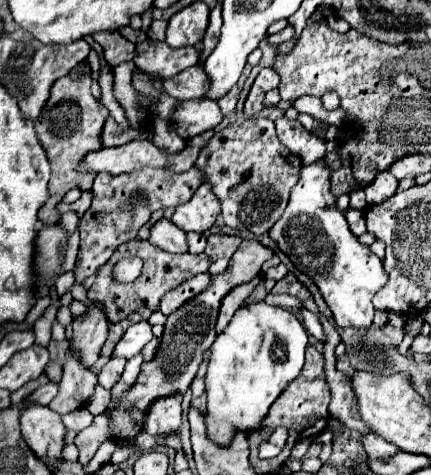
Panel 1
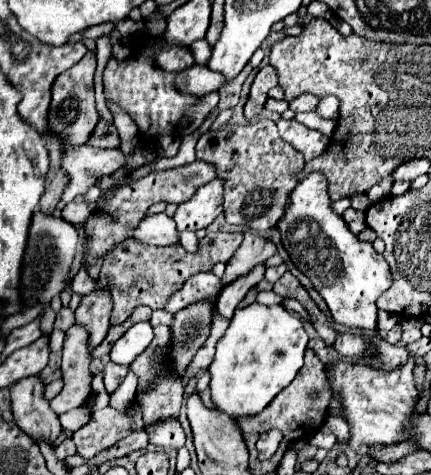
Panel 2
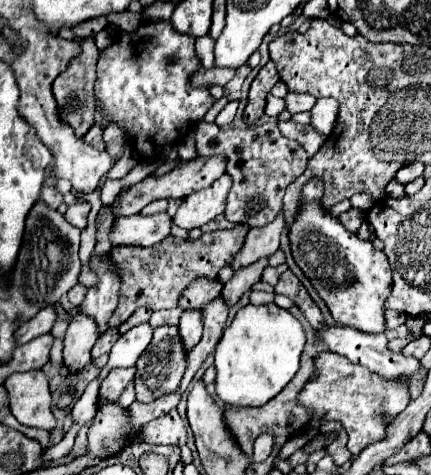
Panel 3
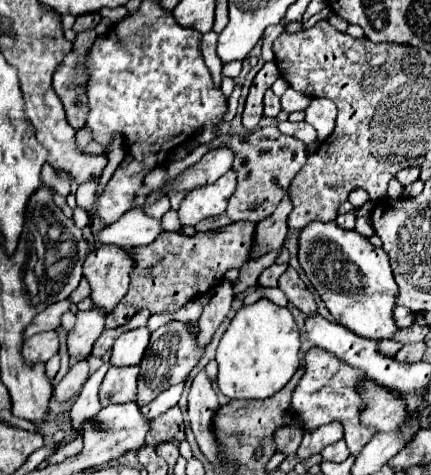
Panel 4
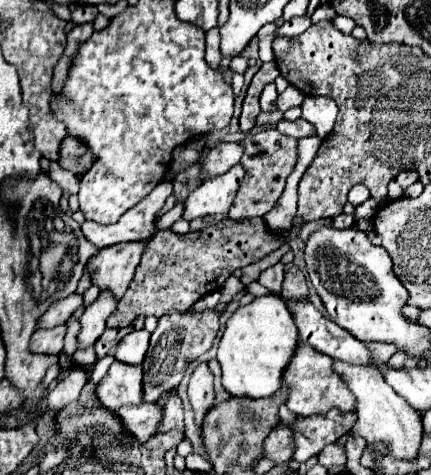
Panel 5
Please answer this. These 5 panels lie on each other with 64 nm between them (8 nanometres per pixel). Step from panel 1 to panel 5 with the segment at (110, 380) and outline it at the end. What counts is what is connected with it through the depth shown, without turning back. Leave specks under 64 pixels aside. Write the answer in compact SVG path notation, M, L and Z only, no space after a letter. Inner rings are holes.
M114 362L98 384L98 398L110 410L120 404L142 404L142 366Z

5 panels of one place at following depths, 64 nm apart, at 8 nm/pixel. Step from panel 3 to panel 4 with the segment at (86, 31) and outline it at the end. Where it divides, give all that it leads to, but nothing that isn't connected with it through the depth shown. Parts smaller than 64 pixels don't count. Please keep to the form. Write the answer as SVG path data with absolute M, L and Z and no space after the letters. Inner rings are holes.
M96 12L96 14L86 14L86 16L78 16L78 20L76 20L76 24L74 24L74 32L84 32L84 30L88 30L88 28L96 28L96 24L100 22L100 14Z

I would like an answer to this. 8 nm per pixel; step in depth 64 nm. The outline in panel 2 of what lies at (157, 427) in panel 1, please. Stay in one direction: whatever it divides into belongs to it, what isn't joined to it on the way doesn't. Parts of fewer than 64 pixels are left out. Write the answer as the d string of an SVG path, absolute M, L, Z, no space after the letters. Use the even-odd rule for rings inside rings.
M156 326L154 328L154 340L132 362L132 370L138 374L140 384L148 384L148 388L152 388L152 392L148 392L148 396L144 396L144 400L140 400L144 428L148 428L148 426L152 426L156 422L164 422L168 418L178 418L178 414L180 414L184 386L180 384L180 380L176 380L176 376L172 376L172 372L168 368L168 360L166 360L168 342L170 342L170 330L168 330L168 326Z

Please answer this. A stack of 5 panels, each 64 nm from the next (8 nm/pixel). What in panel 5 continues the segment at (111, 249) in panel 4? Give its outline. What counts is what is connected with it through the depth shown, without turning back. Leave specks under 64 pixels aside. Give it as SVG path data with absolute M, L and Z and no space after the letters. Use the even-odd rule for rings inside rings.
M114 244L102 248L88 260L86 270L90 272L90 278L100 288L100 292L108 290L116 300L124 296L144 246L146 244Z

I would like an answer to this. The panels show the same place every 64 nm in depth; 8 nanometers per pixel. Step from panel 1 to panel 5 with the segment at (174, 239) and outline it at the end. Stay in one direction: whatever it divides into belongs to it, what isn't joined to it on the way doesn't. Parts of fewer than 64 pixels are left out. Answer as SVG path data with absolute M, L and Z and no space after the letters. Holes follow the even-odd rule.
M172 182L158 184L140 204L126 212L116 224L102 226L96 222L84 222L84 236L98 248L120 244L120 242L144 242L156 234L154 214L162 208L166 198L172 194Z

